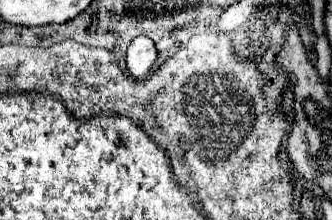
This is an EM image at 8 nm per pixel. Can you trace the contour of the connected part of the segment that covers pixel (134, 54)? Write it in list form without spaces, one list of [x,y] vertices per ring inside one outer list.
[[[136,37],[130,45],[128,45],[128,53],[126,53],[126,63],[128,63],[128,71],[134,79],[140,79],[144,77],[150,67],[154,65],[156,61],[156,47],[154,47],[154,41],[150,37]]]

